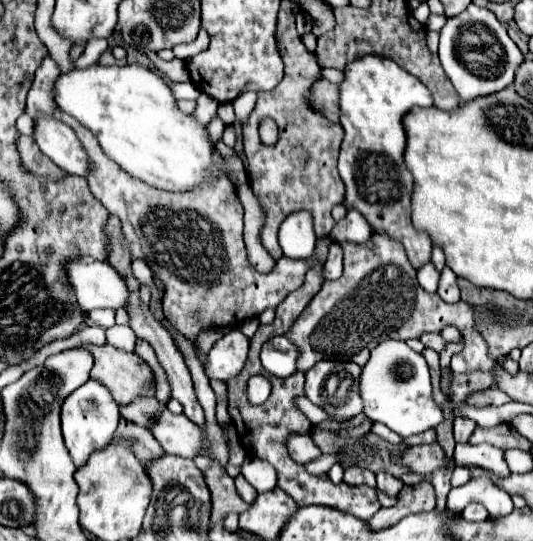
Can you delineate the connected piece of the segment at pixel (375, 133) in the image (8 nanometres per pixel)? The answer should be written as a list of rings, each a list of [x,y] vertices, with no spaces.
[[[368,55],[356,59],[344,69],[344,73],[346,79],[340,83],[340,119],[346,135],[338,161],[338,171],[346,185],[342,205],[360,211],[372,231],[386,233],[400,241],[412,267],[418,269],[430,261],[432,241],[428,233],[414,229],[410,221],[414,181],[402,159],[406,147],[402,119],[412,107],[434,107],[432,93],[414,75],[402,71],[392,59],[384,57]]]

